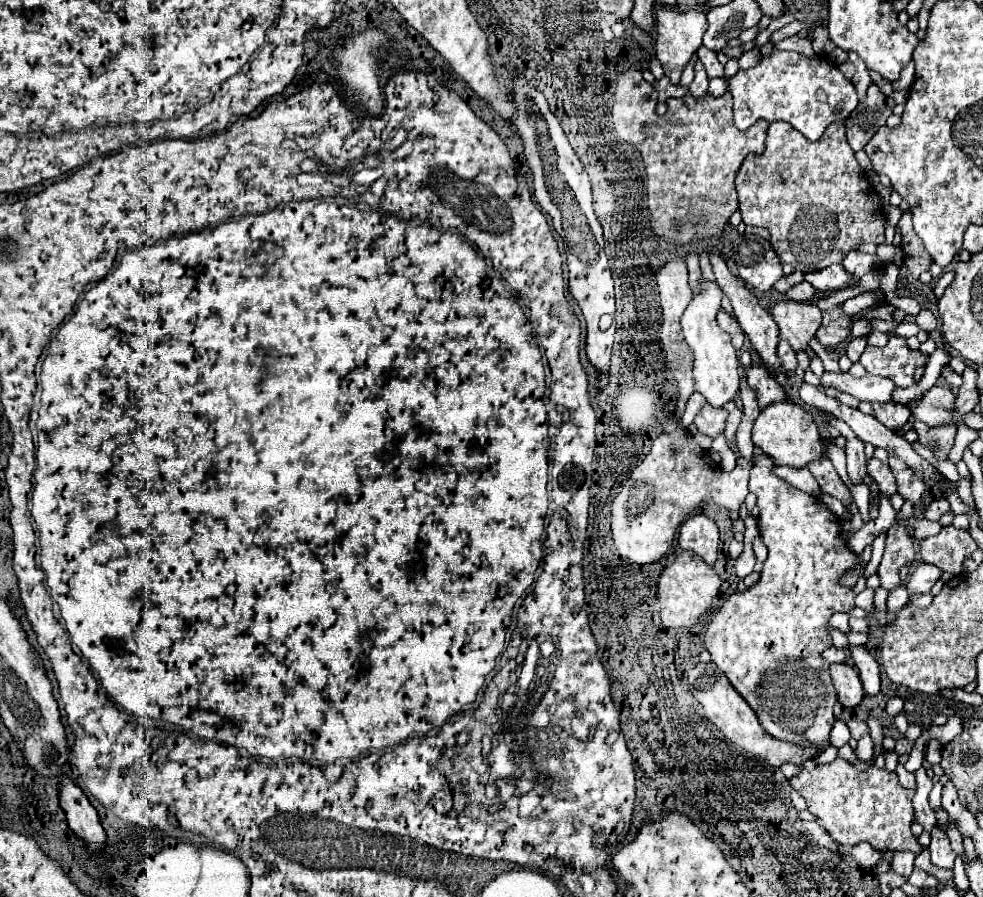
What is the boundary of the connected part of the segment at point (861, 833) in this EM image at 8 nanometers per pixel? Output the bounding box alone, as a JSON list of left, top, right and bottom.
[801,758,922,855]

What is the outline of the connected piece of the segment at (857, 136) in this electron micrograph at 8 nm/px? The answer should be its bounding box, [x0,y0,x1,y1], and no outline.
[845,84,893,152]

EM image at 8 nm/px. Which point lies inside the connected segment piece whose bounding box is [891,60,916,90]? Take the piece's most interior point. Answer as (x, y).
(907, 77)

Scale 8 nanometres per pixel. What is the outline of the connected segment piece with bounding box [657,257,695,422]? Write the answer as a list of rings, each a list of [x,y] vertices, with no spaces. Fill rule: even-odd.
[[[675,257],[665,264],[657,274],[657,284],[661,290],[661,308],[662,321],[660,328],[660,342],[665,352],[667,366],[673,370],[679,394],[677,394],[677,402],[675,402],[675,418],[677,422],[683,416],[685,404],[689,400],[689,396],[695,392],[695,380],[693,380],[693,350],[687,346],[683,334],[681,334],[681,314],[685,312],[685,308],[689,306],[689,300],[692,299],[693,293],[689,288],[688,270],[684,259]]]

